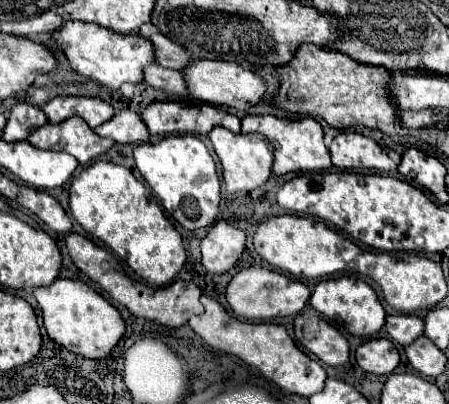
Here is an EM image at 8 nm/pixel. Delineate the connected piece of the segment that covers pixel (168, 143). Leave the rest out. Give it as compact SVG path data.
M165 136L159 142L135 146L135 164L147 184L161 198L163 208L187 230L207 228L215 222L221 202L221 182L207 146L195 136Z

